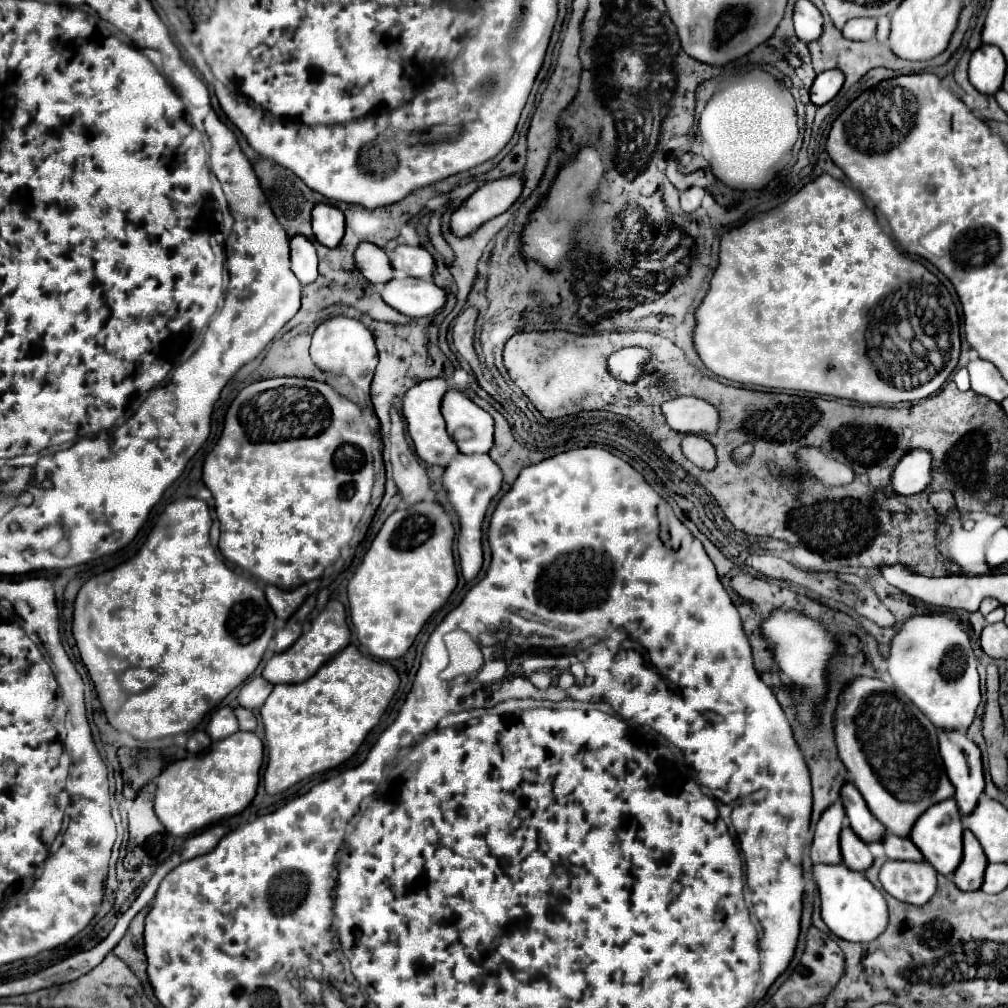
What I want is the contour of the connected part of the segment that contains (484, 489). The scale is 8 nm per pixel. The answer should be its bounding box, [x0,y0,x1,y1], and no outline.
[443,454,503,582]

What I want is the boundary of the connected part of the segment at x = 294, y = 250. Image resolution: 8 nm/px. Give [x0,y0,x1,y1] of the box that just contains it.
[291,236,317,284]

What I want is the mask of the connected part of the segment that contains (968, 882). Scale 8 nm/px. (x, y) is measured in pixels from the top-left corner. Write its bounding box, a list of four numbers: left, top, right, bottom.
[951,830,987,892]

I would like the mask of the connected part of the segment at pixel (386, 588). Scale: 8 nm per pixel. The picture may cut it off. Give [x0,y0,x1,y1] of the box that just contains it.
[347,502,457,660]

